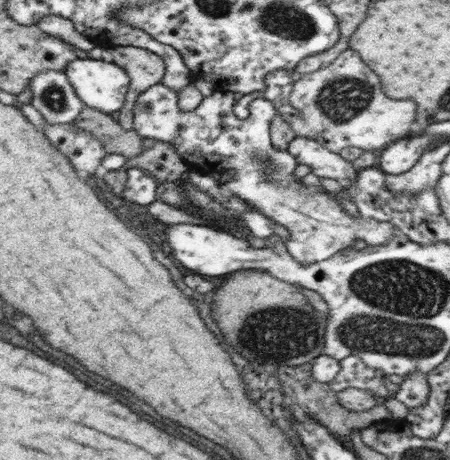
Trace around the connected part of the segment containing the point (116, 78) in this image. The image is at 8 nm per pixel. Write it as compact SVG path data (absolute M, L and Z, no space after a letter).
M77 58L64 70L86 107L116 114L124 106L130 87L126 71L112 60Z

